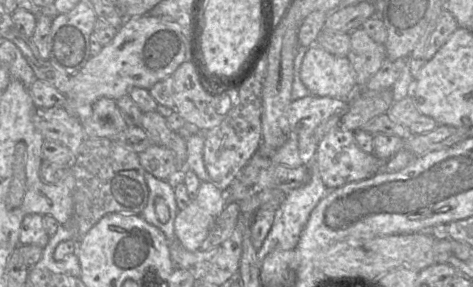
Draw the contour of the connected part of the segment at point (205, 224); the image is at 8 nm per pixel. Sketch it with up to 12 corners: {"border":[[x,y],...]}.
{"border":[[202,182],[175,217],[175,239],[199,250],[228,201],[212,182]]}

